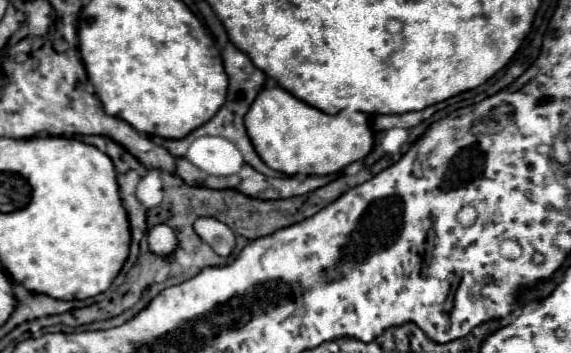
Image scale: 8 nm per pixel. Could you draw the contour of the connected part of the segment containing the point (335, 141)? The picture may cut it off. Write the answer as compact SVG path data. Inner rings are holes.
M272 87L272 89L262 89L260 97L256 97L256 101L252 103L252 109L246 113L244 117L246 121L246 129L248 135L252 137L252 143L256 147L256 151L260 153L262 161L286 175L330 175L336 173L340 169L344 169L346 165L364 159L372 147L374 147L374 131L370 127L370 119L366 113L362 111L348 111L342 109L336 115L328 115L300 99L296 99L292 93L288 93L282 87Z

